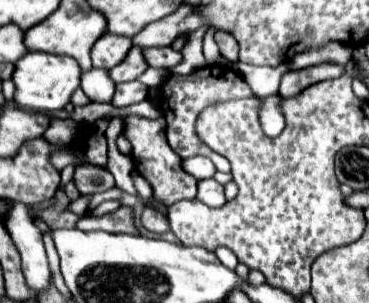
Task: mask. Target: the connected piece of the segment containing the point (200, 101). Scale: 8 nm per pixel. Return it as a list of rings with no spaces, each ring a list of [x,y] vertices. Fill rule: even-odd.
[[[207,65],[207,67],[203,67],[203,69],[199,69],[199,71],[191,73],[191,75],[169,75],[159,85],[159,93],[161,93],[159,109],[163,111],[165,121],[167,121],[167,129],[165,131],[167,131],[167,141],[169,141],[171,149],[181,159],[195,157],[195,155],[205,155],[205,157],[209,157],[215,163],[217,171],[231,173],[229,161],[223,155],[219,155],[219,153],[211,153],[211,149],[199,141],[199,137],[195,135],[195,119],[207,105],[213,105],[213,103],[219,103],[219,101],[253,97],[253,91],[249,89],[249,85],[229,67]]]

